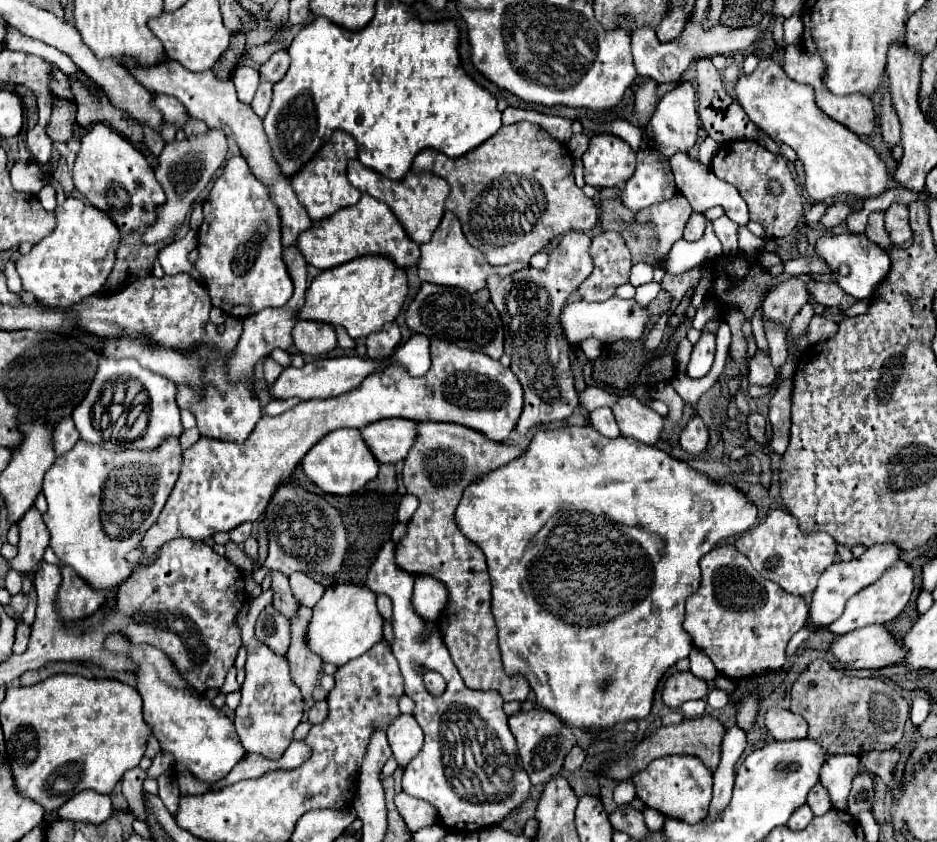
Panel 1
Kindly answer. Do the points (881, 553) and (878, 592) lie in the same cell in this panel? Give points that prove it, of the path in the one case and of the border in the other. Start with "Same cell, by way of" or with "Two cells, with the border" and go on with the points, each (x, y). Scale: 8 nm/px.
Two cells, with the border (859, 593), (866, 586), (871, 586), (876, 580), (879, 580), (886, 570), (891, 569), (895, 563), (899, 562), (899, 559)

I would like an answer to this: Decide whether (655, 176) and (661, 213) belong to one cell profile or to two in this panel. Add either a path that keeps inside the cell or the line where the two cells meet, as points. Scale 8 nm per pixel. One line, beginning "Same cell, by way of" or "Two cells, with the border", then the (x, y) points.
Two cells, with the border (635, 213), (643, 209), (648, 209), (648, 206), (653, 206), (659, 204), (660, 202), (668, 201), (670, 198), (675, 197), (677, 191)

